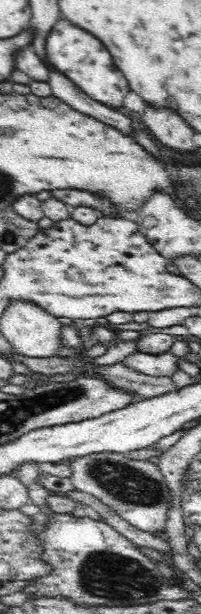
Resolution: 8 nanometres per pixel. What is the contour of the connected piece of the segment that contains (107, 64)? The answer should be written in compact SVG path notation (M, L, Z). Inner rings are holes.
M60 20L48 38L48 56L56 64L56 68L72 78L72 82L76 82L91 99L109 107L122 108L130 88L126 88L126 78L122 76L122 72L118 72L118 68L114 68L110 52L102 48L102 42L96 36L70 24L68 20Z

